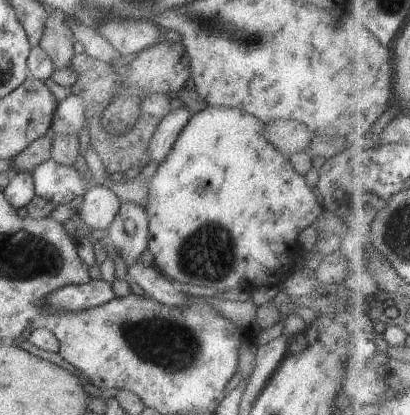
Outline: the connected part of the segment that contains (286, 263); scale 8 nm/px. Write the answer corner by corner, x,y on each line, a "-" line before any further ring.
205,106
197,114
193,113
186,127
180,132
166,160
159,164
154,178
150,178
148,186
148,202
144,206
148,214
148,247
154,256
154,266
168,278
169,281
181,282
194,286
212,288
215,293
241,288
252,292
260,286
272,287
276,290
283,276
292,275
299,259
304,255
304,249
298,242
299,234
311,225
315,225
323,207
316,202
316,196
305,176
300,175
292,166
289,157
277,150
264,136
264,122
258,120
238,108
224,106

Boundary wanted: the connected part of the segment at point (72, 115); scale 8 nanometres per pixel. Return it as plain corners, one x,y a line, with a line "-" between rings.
68,91
65,100
58,102
54,119
52,120
51,133
60,136
60,134
80,133
85,128
85,105
78,94
72,94

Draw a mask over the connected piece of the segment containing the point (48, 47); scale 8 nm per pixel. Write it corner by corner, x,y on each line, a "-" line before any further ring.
59,14
48,16
39,47
50,56
55,70
70,66
70,60
75,56
72,38
72,30

